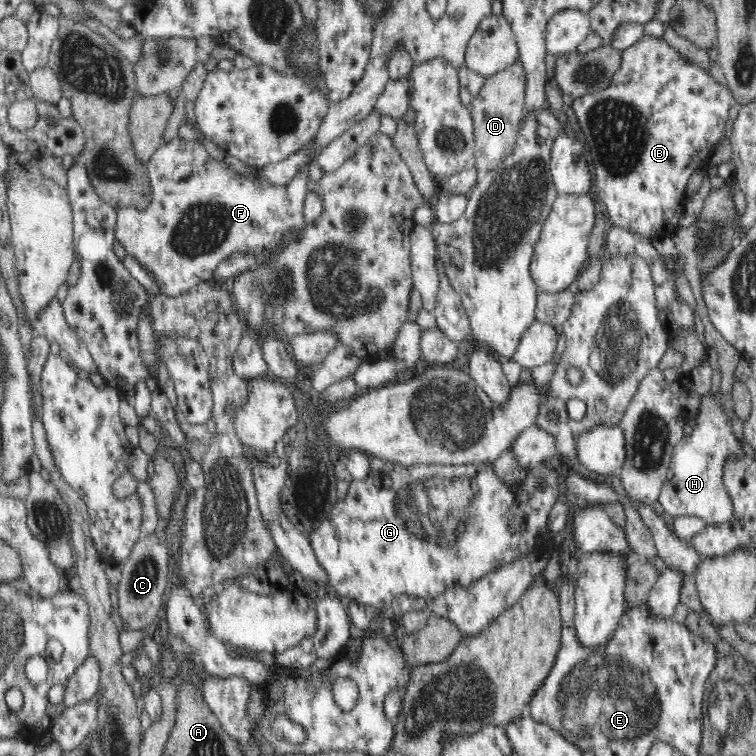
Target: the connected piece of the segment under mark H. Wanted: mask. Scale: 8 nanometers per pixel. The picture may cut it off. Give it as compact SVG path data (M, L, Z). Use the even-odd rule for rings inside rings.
M704 395L699 399L699 410L692 433L683 437L674 447L666 482L662 488L659 503L664 513L673 518L696 516L707 525L722 525L733 517L733 503L726 491L723 466L730 459L744 456L732 431L726 414L720 409L715 397Z

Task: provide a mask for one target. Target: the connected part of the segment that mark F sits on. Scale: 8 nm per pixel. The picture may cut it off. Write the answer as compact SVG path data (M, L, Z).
M177 137L164 142L146 165L151 201L142 210L129 207L117 209L114 236L128 255L136 257L136 261L154 275L159 293L166 296L190 292L200 282L210 279L219 262L234 253L250 253L260 261L266 252L281 247L287 236L297 234L306 226L303 206L307 191L313 187L308 180L310 164L304 165L286 184L263 185L230 169L217 153L204 144Z

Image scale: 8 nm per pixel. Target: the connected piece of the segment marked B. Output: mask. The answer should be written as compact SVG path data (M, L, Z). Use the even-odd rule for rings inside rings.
M644 34L644 38L640 42L636 42L634 46L630 46L630 48L626 48L626 50L621 52L621 59L622 64L620 64L618 72L614 74L610 86L606 86L604 90L599 90L592 94L575 97L571 107L580 125L580 130L584 134L588 160L594 166L594 186L596 186L597 198L601 204L604 204L603 206L605 206L606 213L609 215L612 224L631 230L646 238L666 238L666 236L671 236L674 230L679 227L679 218L684 212L685 201L688 198L686 184L688 184L690 176L694 174L694 170L697 168L706 166L709 158L719 152L719 145L725 133L724 126L726 126L726 120L728 120L728 110L731 107L733 96L728 91L728 87L716 82L709 72L705 72L696 64L685 60L663 38L652 38L652 36Z

